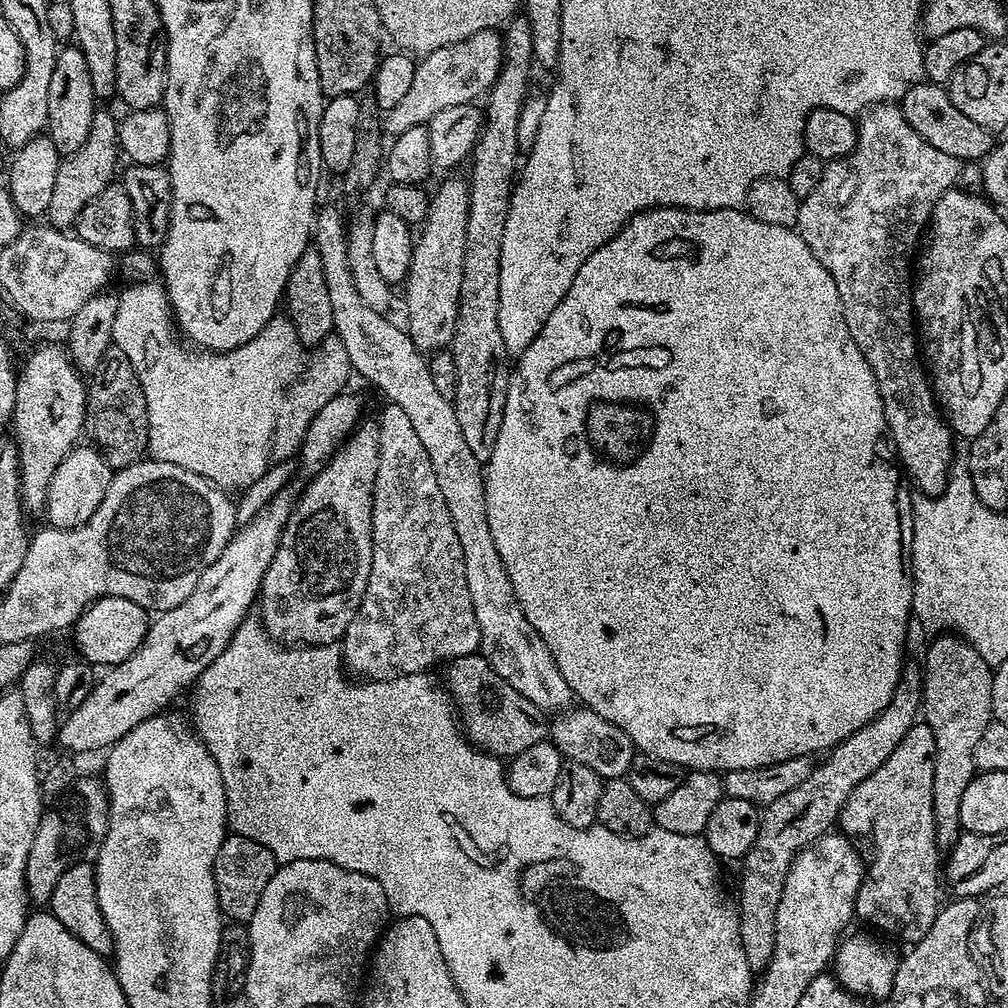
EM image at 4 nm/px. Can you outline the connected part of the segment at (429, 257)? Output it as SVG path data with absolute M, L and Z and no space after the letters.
M463 179L442 181L431 193L428 217L415 237L408 279L402 285L408 299L406 331L416 349L425 354L447 349L452 343L462 290L467 221L467 183Z

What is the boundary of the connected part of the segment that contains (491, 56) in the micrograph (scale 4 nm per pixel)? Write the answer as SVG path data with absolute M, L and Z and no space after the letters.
M484 28L478 34L470 34L462 42L442 46L442 50L427 53L417 63L414 79L398 106L387 109L383 117L383 131L394 138L414 126L426 126L446 106L462 106L479 101L492 88L504 61L504 46L499 31Z

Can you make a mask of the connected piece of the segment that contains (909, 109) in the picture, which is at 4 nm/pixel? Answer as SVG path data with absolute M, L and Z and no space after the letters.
M931 82L915 84L912 89L902 97L902 107L906 122L934 146L934 150L942 150L942 154L950 154L950 158L958 158L962 162L983 161L994 148L993 133L987 128L978 126L978 122L966 118L958 106L948 97L947 91L941 85Z

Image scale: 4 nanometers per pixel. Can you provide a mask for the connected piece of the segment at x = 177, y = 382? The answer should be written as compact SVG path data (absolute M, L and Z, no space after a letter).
M132 282L127 285L128 289L125 292L119 293L118 314L114 314L114 330L112 331L113 345L120 348L122 354L126 354L126 358L130 358L130 366L134 366L134 370L138 374L138 382L142 382L142 394L146 394L146 410L148 411L147 455L158 462L171 462L174 466L182 466L182 470L194 470L194 474L206 478L218 488L225 490L249 488L251 484L258 482L258 478L262 478L262 474L266 474L266 470L272 465L291 461L291 456L293 459L299 453L300 444L304 440L304 435L314 418L314 414L318 414L318 410L322 410L322 406L326 406L326 402L330 402L347 389L344 387L347 386L348 376L351 377L353 371L352 363L349 362L346 354L346 346L342 346L340 339L333 334L324 339L323 344L309 350L301 342L300 335L294 330L291 320L273 318L253 340L229 352L209 352L197 350L192 346L183 348L176 341L178 329L174 323L172 306L168 302L168 296L164 293L164 285L160 282L152 283Z

